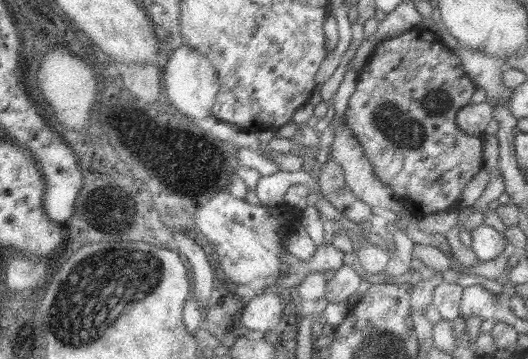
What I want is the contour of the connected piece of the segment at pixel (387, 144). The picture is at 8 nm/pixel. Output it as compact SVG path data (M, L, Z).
M417 26L399 34L396 38L390 38L390 40L377 43L370 58L367 59L366 64L359 70L359 80L355 92L350 97L350 101L348 101L345 113L346 126L360 143L376 176L384 184L387 184L394 191L396 198L417 217L454 209L458 202L458 197L464 191L464 187L468 185L468 181L483 168L483 138L469 136L462 132L455 121L456 114L460 110L472 107L471 97L476 90L477 87L471 82L470 78L465 76L464 70L460 70L460 68L446 68L446 47L442 46L439 35L436 35L434 32L426 32L426 30L418 30Z

